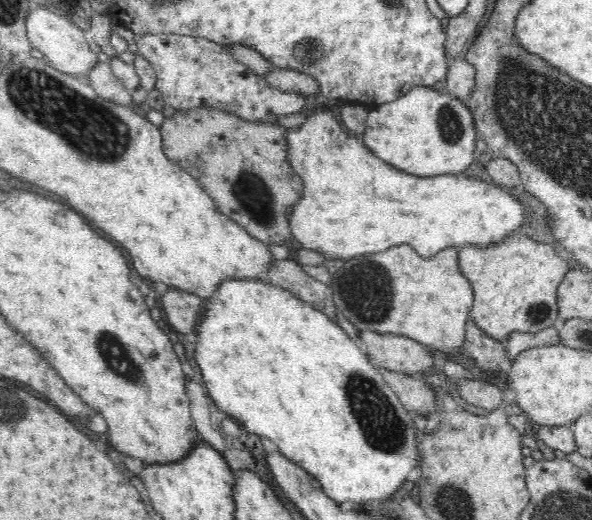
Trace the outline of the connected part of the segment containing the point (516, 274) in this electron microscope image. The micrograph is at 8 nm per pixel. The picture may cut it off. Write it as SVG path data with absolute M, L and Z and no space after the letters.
M508 236L504 242L482 248L468 246L458 252L458 268L462 275L470 282L473 291L473 305L469 312L472 324L486 332L488 336L505 342L514 332L536 333L553 327L558 314L558 284L562 282L564 274L574 266L573 262L558 248L546 243L538 242L526 236Z

